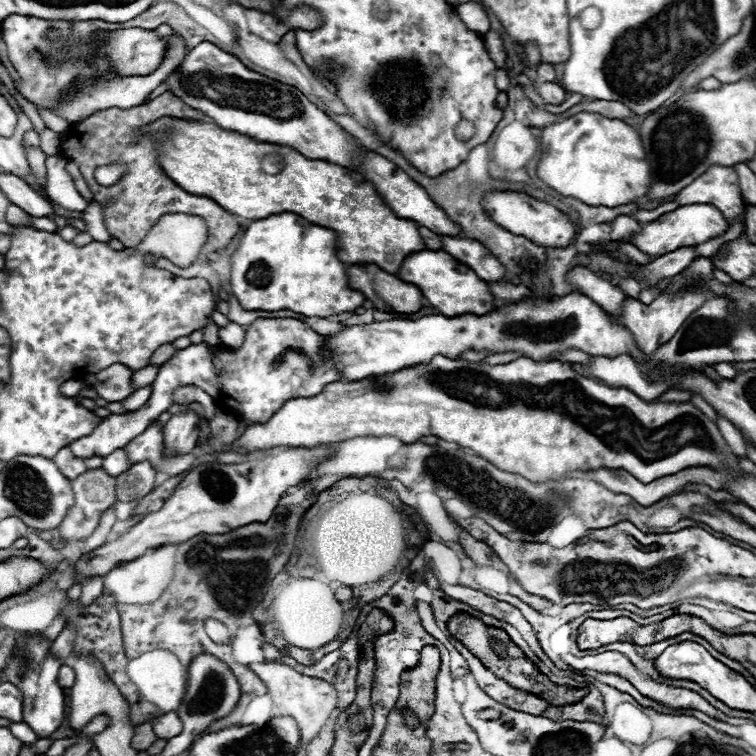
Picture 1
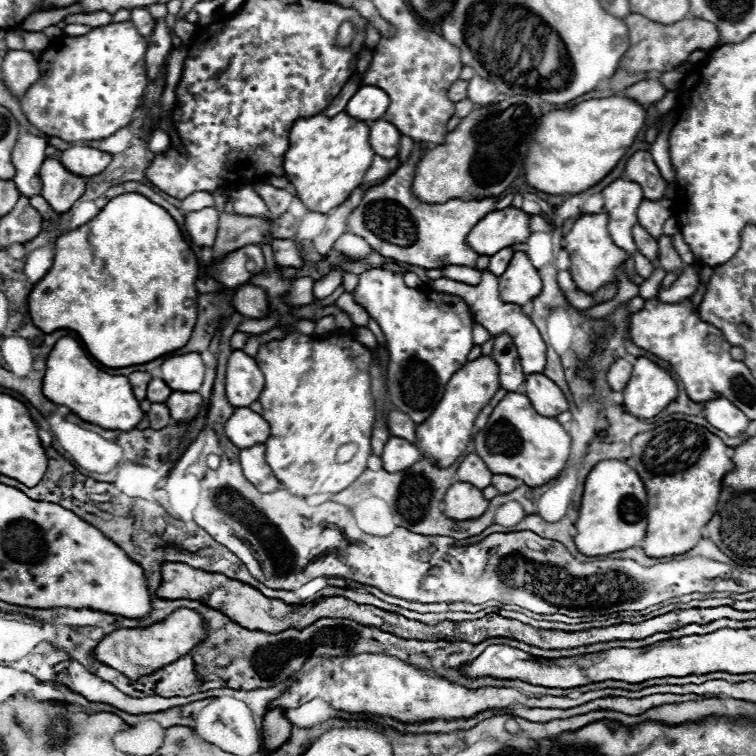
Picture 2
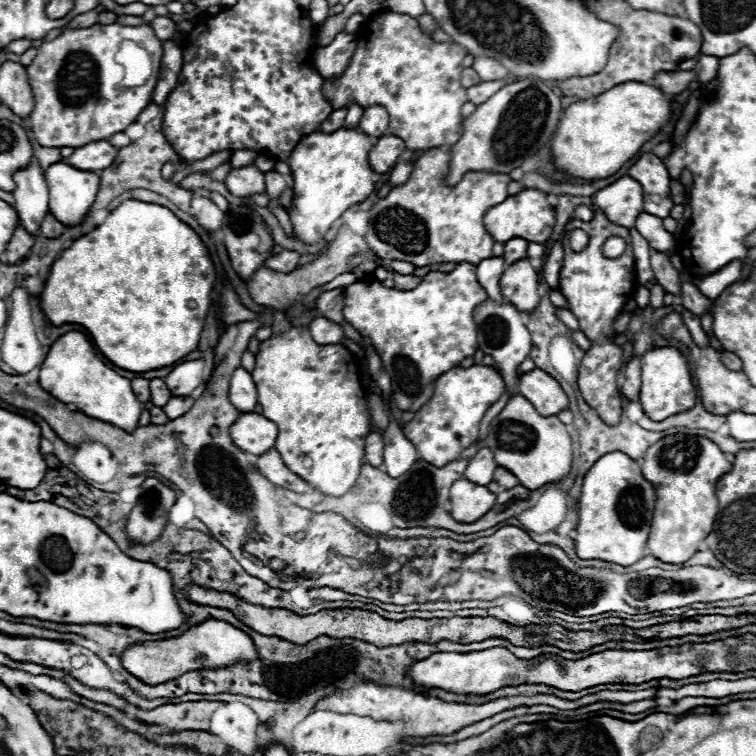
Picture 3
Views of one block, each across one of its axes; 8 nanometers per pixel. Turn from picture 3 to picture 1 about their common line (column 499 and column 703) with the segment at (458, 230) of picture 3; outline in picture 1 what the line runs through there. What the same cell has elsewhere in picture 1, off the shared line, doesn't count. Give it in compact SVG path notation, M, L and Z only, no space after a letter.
M710 166L702 176L698 176L690 186L676 194L678 206L686 204L712 204L716 206L728 224L742 222L746 204L740 194L738 174L734 166Z

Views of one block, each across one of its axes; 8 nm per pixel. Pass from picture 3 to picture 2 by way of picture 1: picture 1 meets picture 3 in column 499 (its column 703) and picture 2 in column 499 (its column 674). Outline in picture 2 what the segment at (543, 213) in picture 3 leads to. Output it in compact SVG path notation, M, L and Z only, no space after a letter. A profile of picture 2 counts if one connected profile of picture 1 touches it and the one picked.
M508 206L504 210L494 210L486 214L468 234L466 242L478 254L496 254L504 246L526 242L530 236L530 214L522 208Z

